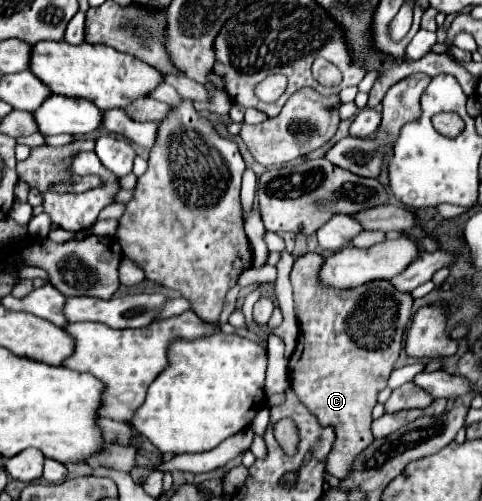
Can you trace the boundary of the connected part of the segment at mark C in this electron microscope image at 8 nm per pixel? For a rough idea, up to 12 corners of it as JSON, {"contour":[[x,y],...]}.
{"contour":[[291,270],[289,382],[345,480],[403,348],[413,296]]}

